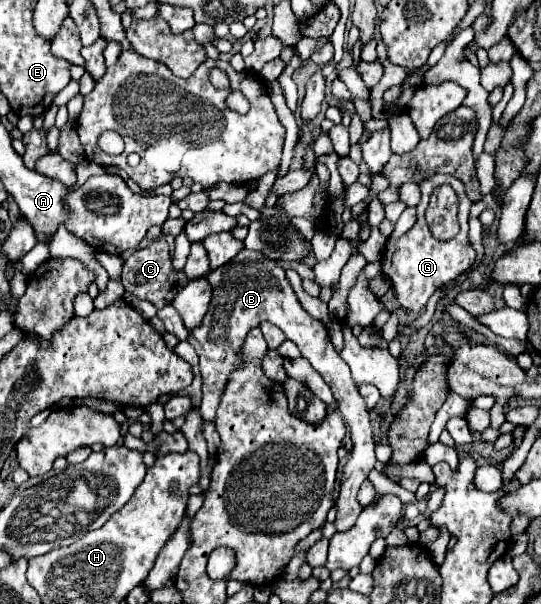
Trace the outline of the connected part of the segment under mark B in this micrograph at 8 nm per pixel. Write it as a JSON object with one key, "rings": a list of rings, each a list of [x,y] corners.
{"rings":[[[258,259],[256,261],[230,261],[214,271],[210,271],[210,275],[206,275],[206,279],[212,285],[210,309],[208,309],[202,325],[196,327],[196,331],[192,331],[188,337],[188,343],[194,347],[194,351],[200,357],[200,373],[204,379],[204,383],[202,383],[204,395],[202,395],[202,403],[198,407],[202,417],[206,421],[214,421],[216,407],[218,407],[220,395],[224,391],[224,383],[228,381],[228,373],[232,369],[236,369],[236,365],[240,363],[236,353],[240,351],[240,345],[244,343],[246,333],[252,327],[260,325],[262,321],[270,321],[270,323],[278,325],[282,329],[282,333],[286,335],[286,339],[290,339],[298,345],[302,357],[308,359],[312,363],[312,367],[322,375],[322,379],[330,385],[330,389],[336,397],[336,403],[338,403],[338,411],[350,429],[354,447],[350,451],[350,457],[348,457],[342,477],[340,477],[340,493],[336,499],[338,515],[334,521],[334,527],[338,531],[348,531],[356,523],[356,519],[362,511],[362,505],[356,501],[356,493],[376,463],[370,415],[368,415],[364,399],[358,393],[358,387],[354,385],[354,381],[350,377],[348,365],[334,351],[334,347],[328,339],[326,327],[320,321],[312,319],[302,309],[290,281],[284,275],[284,269],[278,267],[274,261],[258,261]]]}

